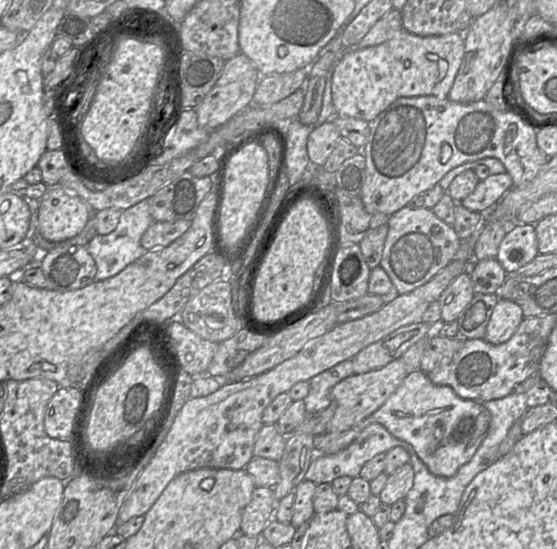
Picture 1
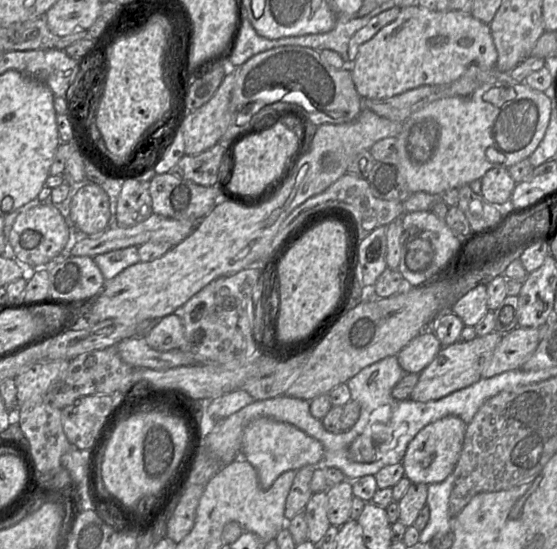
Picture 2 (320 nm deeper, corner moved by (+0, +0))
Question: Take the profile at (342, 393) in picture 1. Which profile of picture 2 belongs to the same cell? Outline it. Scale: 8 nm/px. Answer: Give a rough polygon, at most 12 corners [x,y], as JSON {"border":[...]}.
{"border":[[503,334],[442,347],[410,399],[438,400],[478,382]]}

